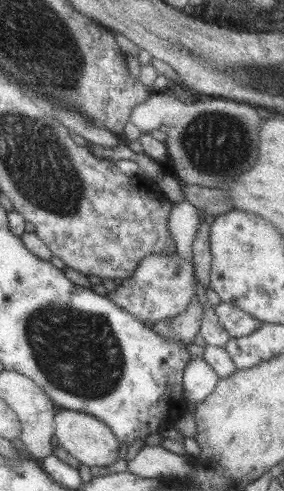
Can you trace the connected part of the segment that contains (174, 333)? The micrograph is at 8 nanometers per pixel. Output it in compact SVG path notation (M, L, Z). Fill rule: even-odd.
M194 295L183 312L171 318L154 321L151 328L167 340L189 344L199 331L201 315L203 315L203 306Z

